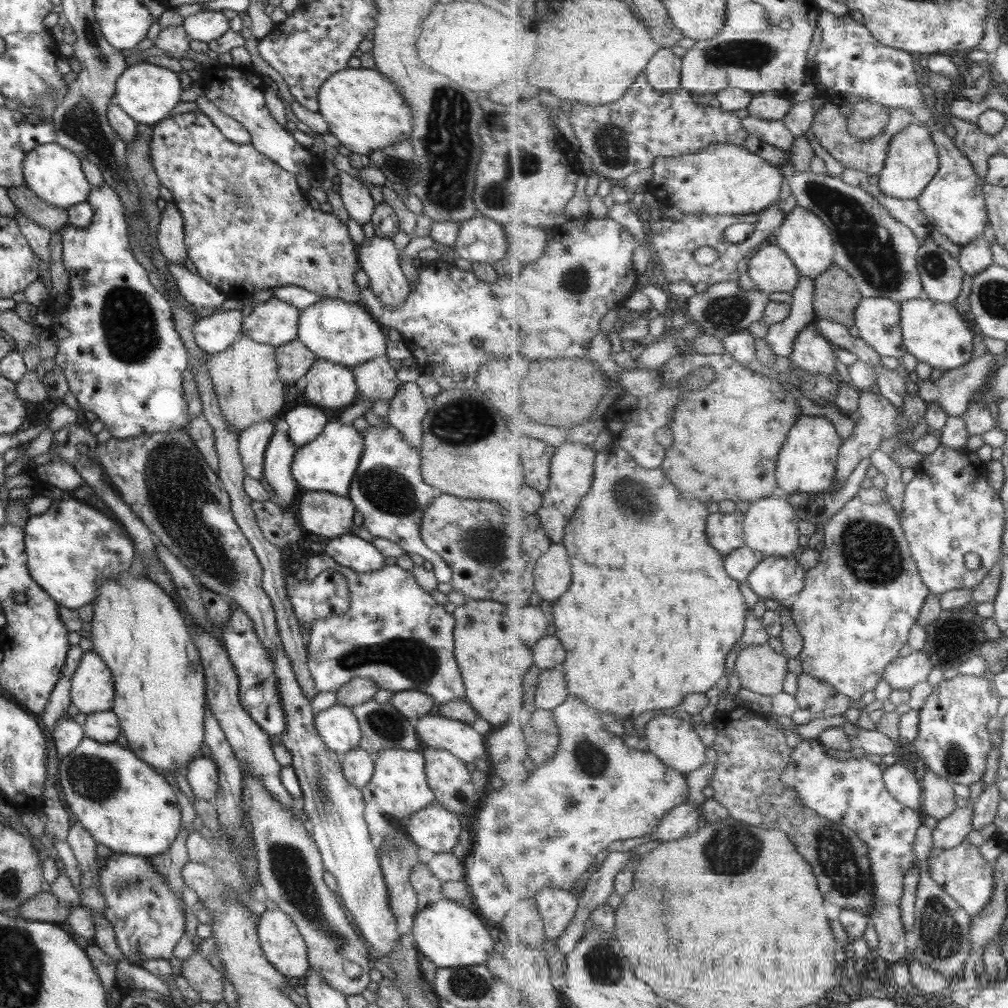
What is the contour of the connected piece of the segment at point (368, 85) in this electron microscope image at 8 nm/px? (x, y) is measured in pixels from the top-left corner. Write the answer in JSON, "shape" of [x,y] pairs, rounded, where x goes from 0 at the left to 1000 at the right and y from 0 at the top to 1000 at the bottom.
{"shape":[[[341,67],[326,74],[315,87],[313,98],[316,112],[325,131],[346,151],[366,155],[398,140],[405,140],[409,132],[408,111],[399,93],[390,87],[388,79],[376,70],[365,67]]]}

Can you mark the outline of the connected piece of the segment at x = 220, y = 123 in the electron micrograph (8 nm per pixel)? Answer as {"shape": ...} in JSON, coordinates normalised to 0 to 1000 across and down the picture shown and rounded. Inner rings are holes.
{"shape":[[[199,93],[199,95],[195,96],[192,102],[193,105],[207,117],[215,127],[215,130],[219,131],[219,134],[223,138],[235,143],[245,143],[248,141],[249,137],[247,136],[247,132],[243,130],[240,123],[226,116],[222,111],[217,110],[211,102],[207,101],[203,93]]]}

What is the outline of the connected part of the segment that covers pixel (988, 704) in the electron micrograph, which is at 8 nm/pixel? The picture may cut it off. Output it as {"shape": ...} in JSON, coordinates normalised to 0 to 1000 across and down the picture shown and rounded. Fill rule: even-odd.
{"shape":[[[950,668],[944,674],[938,674],[927,682],[926,688],[920,692],[918,700],[913,704],[911,731],[907,734],[907,743],[916,752],[918,760],[927,764],[941,776],[963,780],[971,776],[979,764],[979,750],[985,744],[984,728],[979,718],[991,704],[993,688],[981,673]]]}

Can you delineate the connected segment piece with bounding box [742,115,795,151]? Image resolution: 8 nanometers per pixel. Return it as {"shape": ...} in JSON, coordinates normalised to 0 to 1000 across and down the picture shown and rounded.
{"shape":[[[742,114],[736,117],[736,122],[744,132],[754,136],[760,143],[765,143],[778,150],[783,150],[787,141],[789,141],[787,132],[781,127],[777,118],[757,119]]]}

